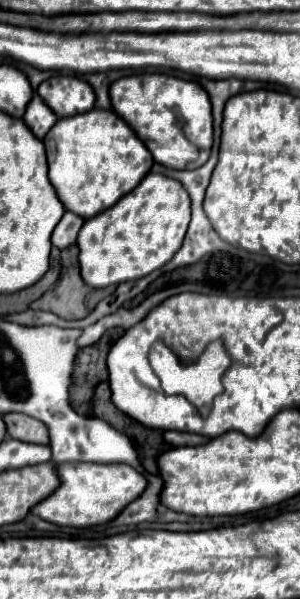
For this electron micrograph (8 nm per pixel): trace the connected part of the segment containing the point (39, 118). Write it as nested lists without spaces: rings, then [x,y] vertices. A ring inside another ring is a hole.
[[[34,94],[34,98],[30,100],[26,114],[24,114],[24,122],[26,126],[36,134],[36,138],[44,138],[46,132],[56,124],[58,116],[46,106],[46,102],[42,102],[42,98],[38,94]]]

